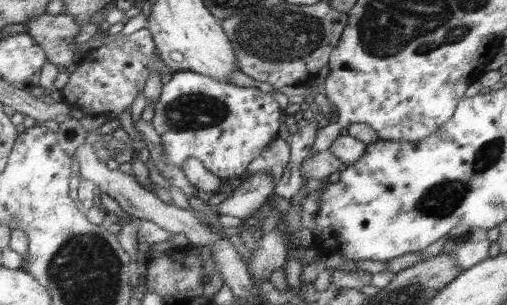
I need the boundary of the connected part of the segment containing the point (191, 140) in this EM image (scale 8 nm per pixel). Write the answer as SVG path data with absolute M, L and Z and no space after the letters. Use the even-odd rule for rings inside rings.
M194 71L172 72L170 81L162 85L157 102L151 125L162 138L166 164L182 168L190 158L196 158L204 164L208 172L232 183L245 177L250 163L279 137L282 127L283 111L272 92L264 92L254 87L236 86L229 81L212 79L208 75L200 75Z

